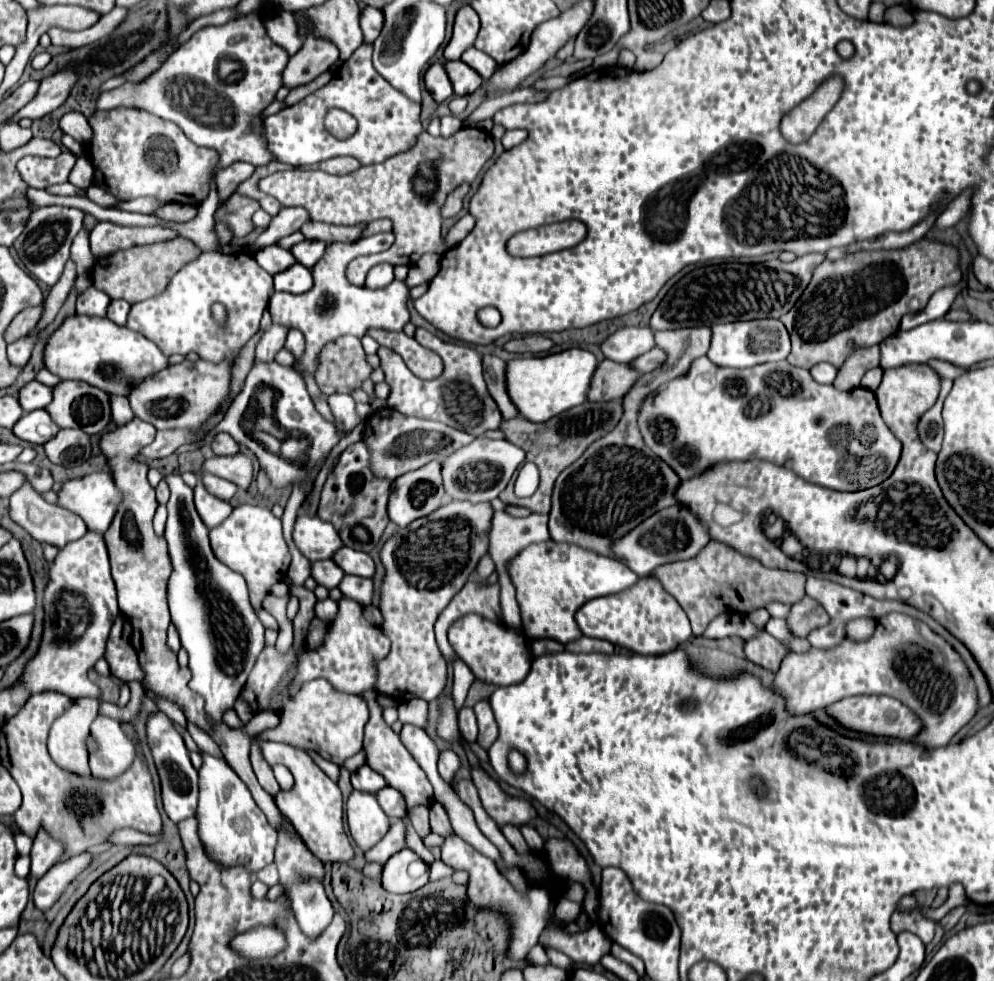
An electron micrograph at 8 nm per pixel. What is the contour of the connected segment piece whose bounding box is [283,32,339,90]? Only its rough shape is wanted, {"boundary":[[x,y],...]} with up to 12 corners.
{"boundary":[[309,32],[283,70],[293,90],[339,60],[339,48]]}

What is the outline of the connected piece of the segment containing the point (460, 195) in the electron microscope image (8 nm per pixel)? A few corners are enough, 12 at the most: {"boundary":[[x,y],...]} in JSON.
{"boundary":[[469,186],[451,192],[443,206],[443,214],[459,214]]}

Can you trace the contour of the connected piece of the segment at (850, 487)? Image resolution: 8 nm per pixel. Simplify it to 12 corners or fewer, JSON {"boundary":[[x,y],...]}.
{"boundary":[[707,356],[649,396],[681,480],[761,458],[831,490],[901,444],[867,388]]}

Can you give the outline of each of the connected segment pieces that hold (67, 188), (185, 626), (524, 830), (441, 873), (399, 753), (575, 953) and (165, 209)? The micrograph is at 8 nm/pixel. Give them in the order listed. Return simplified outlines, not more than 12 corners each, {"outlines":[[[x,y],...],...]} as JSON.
{"outlines":[[[65,182],[49,186],[49,194],[61,196],[85,196],[77,186]],[[177,474],[165,540],[189,688],[223,720],[263,650],[243,576],[215,560]],[[521,826],[529,848],[543,848],[541,836],[531,826]],[[441,860],[431,864],[431,880],[447,878],[455,870]],[[375,696],[365,724],[367,764],[407,808],[433,802],[433,788],[383,719]],[[597,928],[573,936],[543,930],[541,942],[579,964],[597,964],[611,942]],[[168,203],[153,213],[162,220],[187,222],[196,206]]]}

